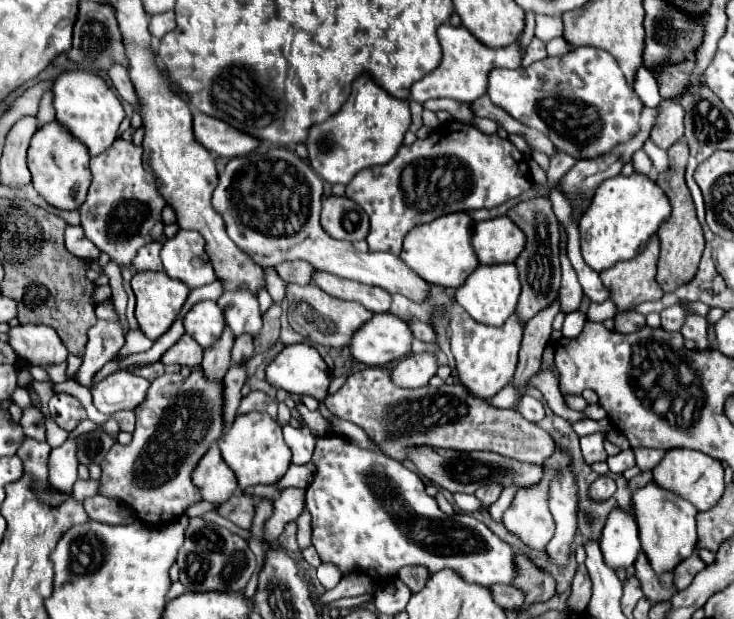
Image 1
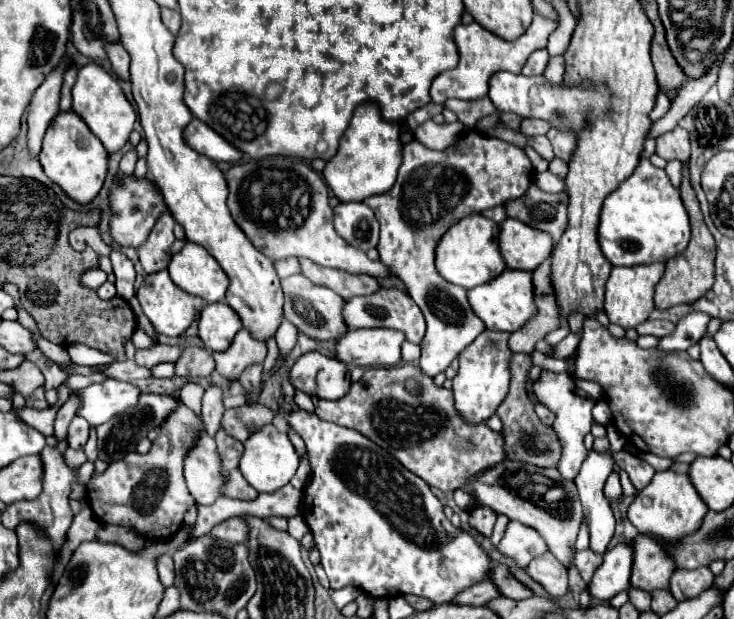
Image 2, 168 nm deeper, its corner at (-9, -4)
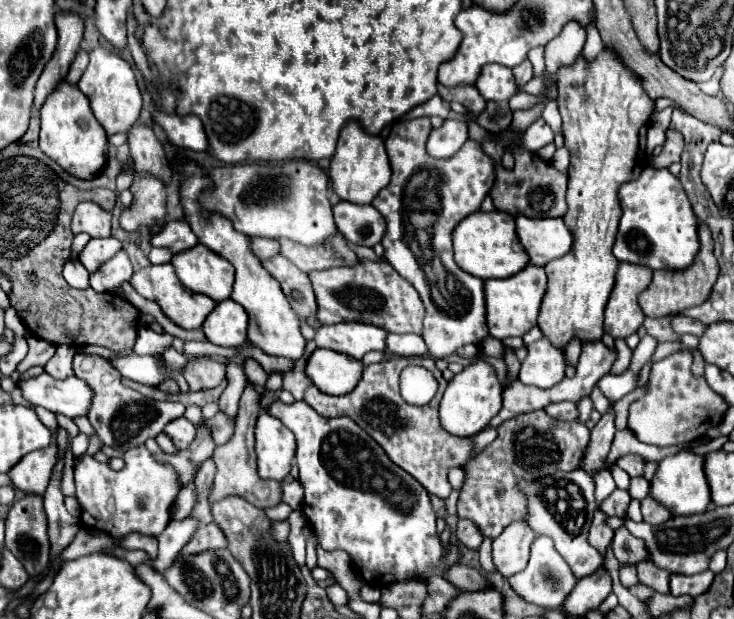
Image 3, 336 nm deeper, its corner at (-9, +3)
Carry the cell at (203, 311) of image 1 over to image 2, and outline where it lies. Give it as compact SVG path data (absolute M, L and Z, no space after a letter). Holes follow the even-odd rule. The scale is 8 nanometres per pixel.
M226 303L206 305L198 323L200 339L210 351L226 351L232 343L234 335L242 329L242 321L238 313Z

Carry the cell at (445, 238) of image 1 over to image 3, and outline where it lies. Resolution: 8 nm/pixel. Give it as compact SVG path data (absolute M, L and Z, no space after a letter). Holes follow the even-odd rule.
M474 212L468 214L452 232L452 244L454 244L454 260L458 268L464 272L488 280L488 278L508 278L522 270L528 264L528 254L522 250L518 236L516 236L516 224L514 216L506 212Z

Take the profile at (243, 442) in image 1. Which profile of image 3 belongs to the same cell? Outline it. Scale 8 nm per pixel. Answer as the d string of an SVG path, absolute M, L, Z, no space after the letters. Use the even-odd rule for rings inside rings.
M262 412L256 422L256 456L260 478L282 482L290 472L296 452L292 432L268 412Z

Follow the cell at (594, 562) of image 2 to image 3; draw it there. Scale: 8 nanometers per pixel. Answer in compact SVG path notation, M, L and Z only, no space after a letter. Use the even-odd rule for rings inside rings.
M596 510L594 512L594 520L592 520L592 526L590 526L590 536L588 536L588 542L604 556L606 554L606 548L608 544L612 542L612 536L614 536L614 530L608 528L604 524L606 520L606 514L602 510Z

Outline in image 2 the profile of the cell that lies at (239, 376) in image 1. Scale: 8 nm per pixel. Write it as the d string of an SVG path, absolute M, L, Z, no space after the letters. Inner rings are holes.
M220 429L216 433L216 451L218 451L220 461L222 461L222 467L224 467L222 473L230 473L232 469L238 467L240 457L244 453L244 445L240 441L232 439L230 435L224 435L224 431Z

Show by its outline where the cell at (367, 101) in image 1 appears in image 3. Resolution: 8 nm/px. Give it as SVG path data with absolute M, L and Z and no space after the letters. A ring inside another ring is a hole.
M348 120L340 132L338 148L330 160L330 180L334 192L340 200L356 202L356 204L370 204L372 198L390 184L390 160L386 154L386 146L382 136L368 134L360 122Z

